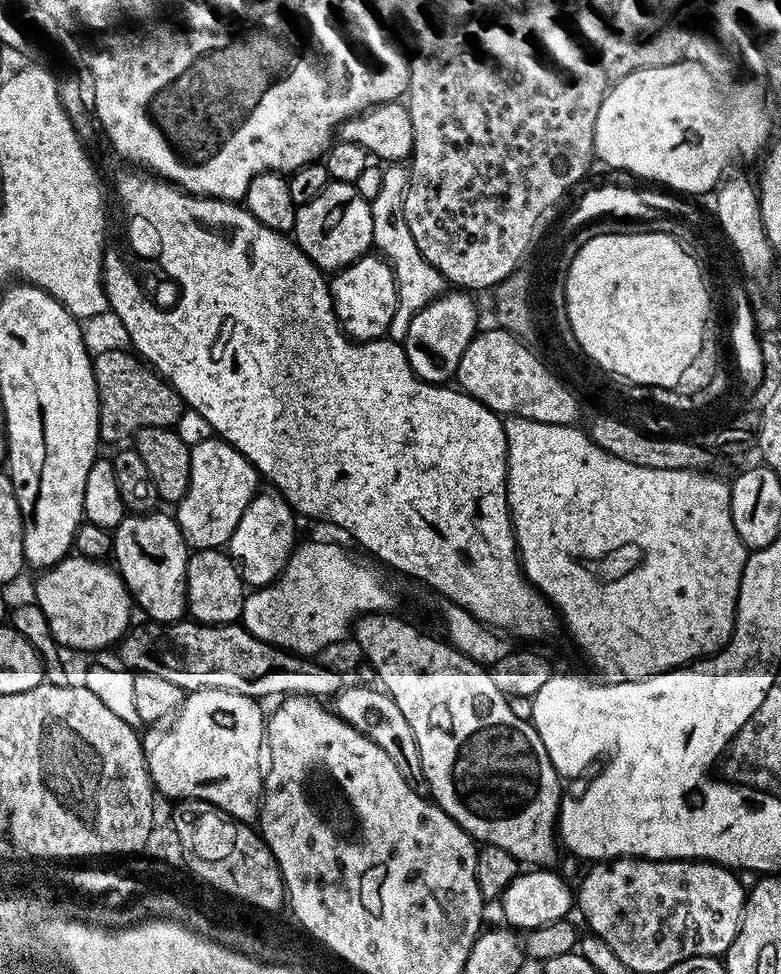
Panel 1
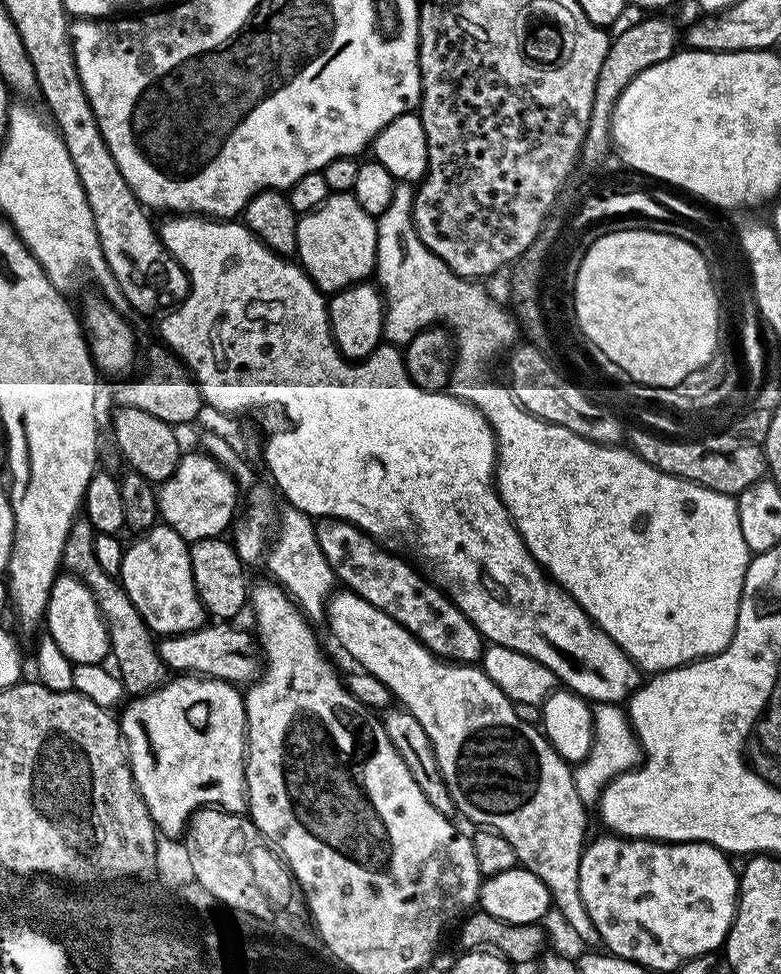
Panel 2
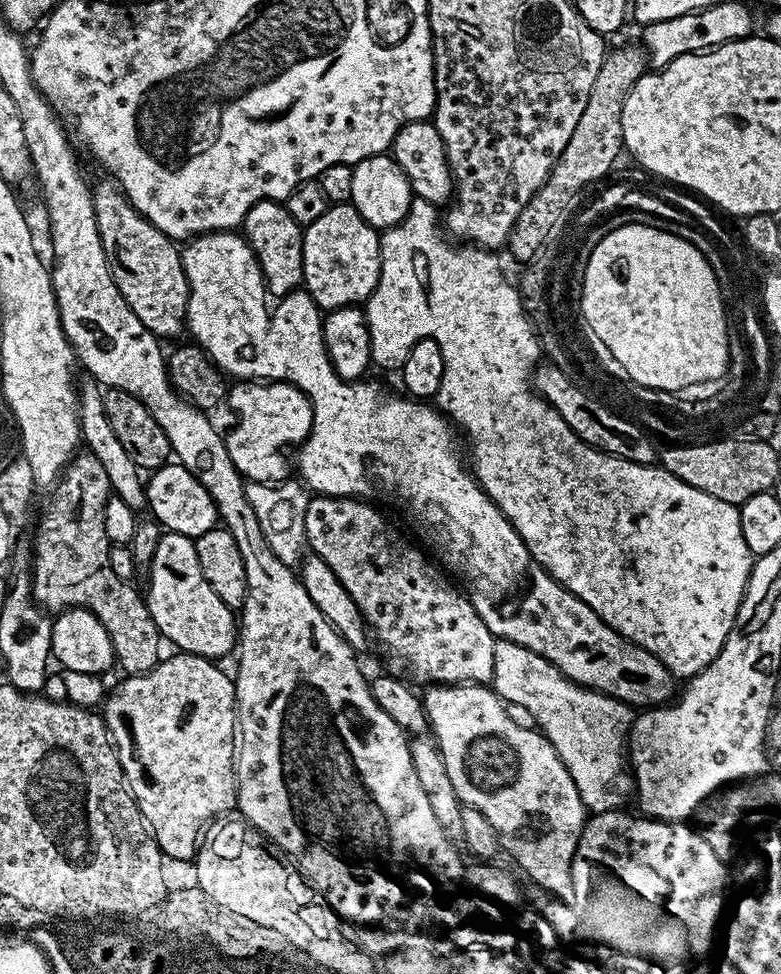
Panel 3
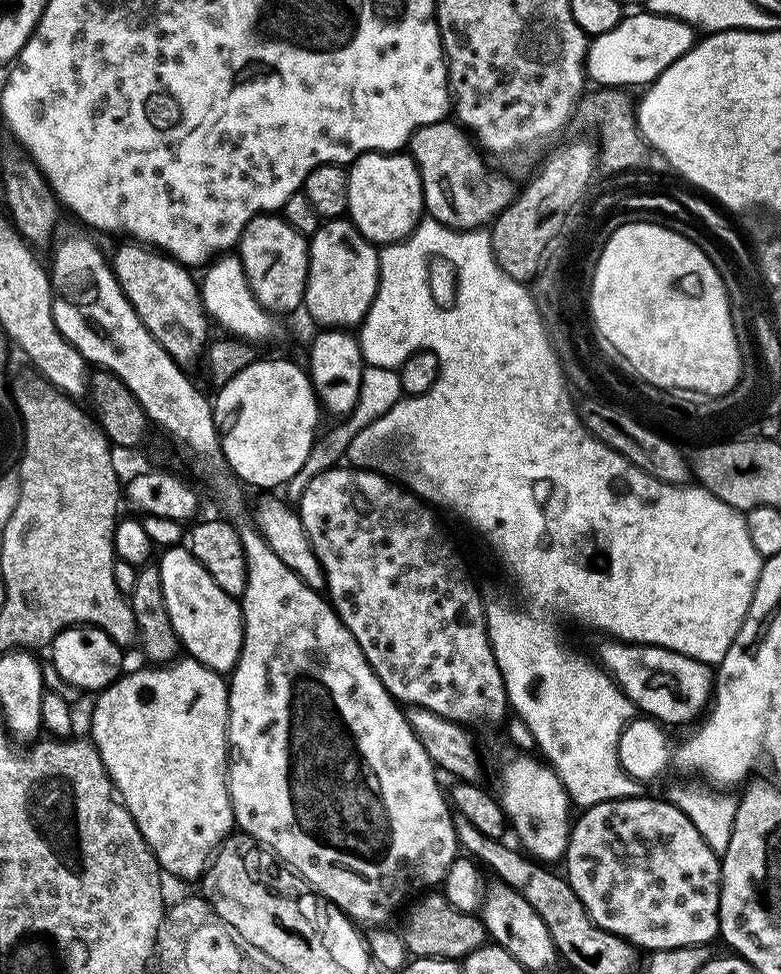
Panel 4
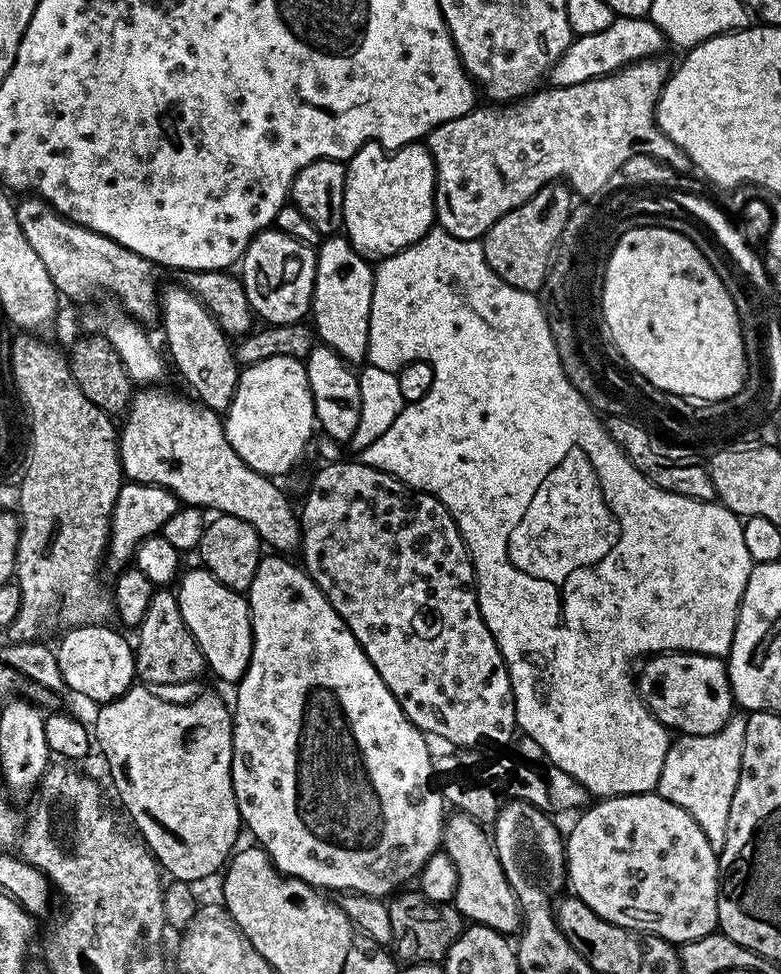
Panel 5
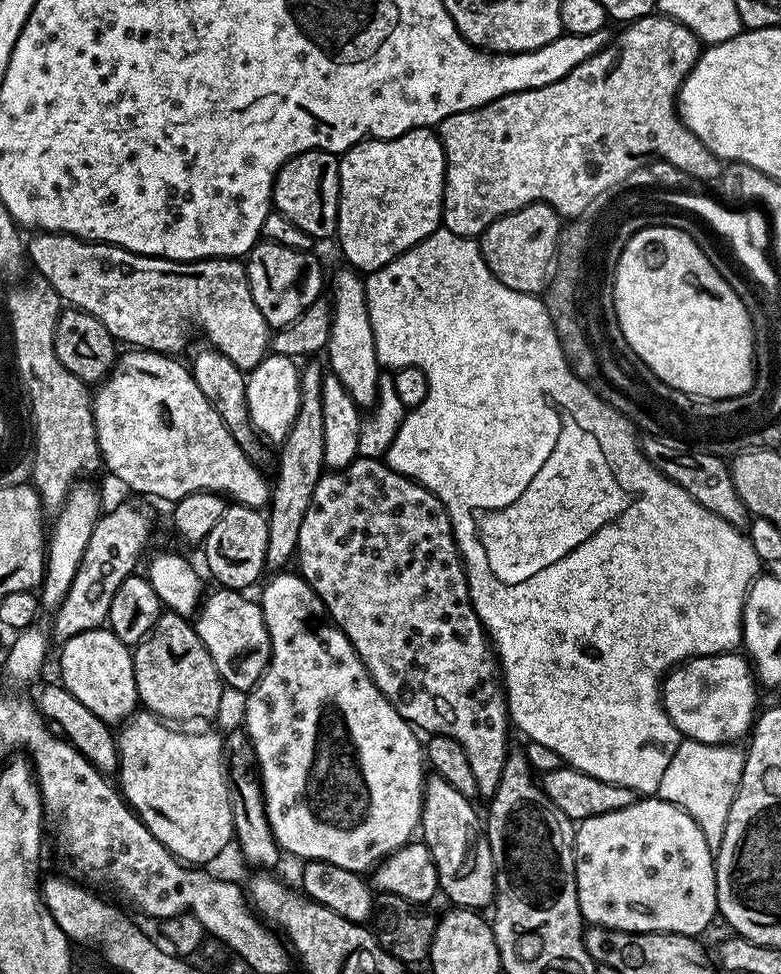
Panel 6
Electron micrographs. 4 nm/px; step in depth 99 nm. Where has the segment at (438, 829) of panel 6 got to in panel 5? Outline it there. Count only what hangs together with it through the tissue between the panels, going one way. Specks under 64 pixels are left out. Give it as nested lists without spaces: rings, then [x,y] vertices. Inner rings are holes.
[[[453,811],[444,822],[442,851],[448,855],[450,862],[454,862],[456,871],[454,906],[465,921],[484,924],[496,932],[515,933],[522,923],[520,907],[510,882],[506,882],[502,862],[498,862],[496,846],[492,843],[485,825],[465,813]]]

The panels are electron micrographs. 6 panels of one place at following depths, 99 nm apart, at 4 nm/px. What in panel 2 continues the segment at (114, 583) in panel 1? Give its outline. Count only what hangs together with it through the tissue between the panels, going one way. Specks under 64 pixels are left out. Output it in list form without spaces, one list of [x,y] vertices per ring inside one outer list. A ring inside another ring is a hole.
[[[60,574],[52,583],[46,613],[46,631],[53,636],[58,649],[62,650],[62,654],[73,665],[99,664],[109,659],[108,625],[96,605],[94,594],[77,576]]]

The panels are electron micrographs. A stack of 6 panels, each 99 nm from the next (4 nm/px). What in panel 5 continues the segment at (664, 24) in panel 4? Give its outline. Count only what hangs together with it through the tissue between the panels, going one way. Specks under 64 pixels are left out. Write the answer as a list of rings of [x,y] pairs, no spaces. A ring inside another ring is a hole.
[[[622,16],[606,30],[599,34],[586,34],[573,39],[571,46],[558,58],[558,62],[550,70],[551,83],[558,88],[574,86],[587,80],[593,80],[599,76],[608,76],[611,72],[617,72],[619,68],[625,68],[636,60],[647,60],[655,57],[660,47],[665,47],[664,33],[654,26],[651,20],[639,16]]]

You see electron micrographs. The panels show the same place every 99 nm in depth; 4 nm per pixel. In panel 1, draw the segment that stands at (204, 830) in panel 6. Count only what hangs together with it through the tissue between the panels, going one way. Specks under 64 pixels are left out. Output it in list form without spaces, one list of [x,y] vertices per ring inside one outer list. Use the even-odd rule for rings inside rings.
[[[203,688],[187,693],[182,706],[166,726],[152,726],[143,733],[144,757],[153,789],[172,802],[201,800],[213,804],[233,820],[255,821],[260,814],[264,790],[262,753],[266,748],[266,712],[256,704],[259,703],[253,697],[234,694],[230,690]]]

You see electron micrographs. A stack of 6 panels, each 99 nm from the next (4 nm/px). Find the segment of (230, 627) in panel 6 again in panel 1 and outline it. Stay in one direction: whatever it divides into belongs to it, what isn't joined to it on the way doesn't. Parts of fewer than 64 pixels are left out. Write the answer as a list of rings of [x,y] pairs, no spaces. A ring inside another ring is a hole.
[[[163,510],[143,514],[128,514],[114,530],[112,538],[112,556],[114,567],[124,579],[128,587],[128,595],[132,597],[135,607],[145,612],[149,621],[159,624],[173,624],[176,620],[185,619],[188,611],[188,595],[186,594],[186,566],[190,549],[184,542],[175,519]]]

